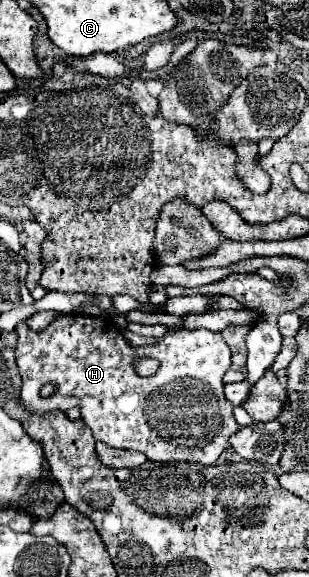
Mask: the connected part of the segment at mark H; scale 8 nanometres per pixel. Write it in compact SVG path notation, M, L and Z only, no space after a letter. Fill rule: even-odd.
M84 313L62 315L42 331L32 331L26 323L20 323L16 333L16 363L22 377L20 401L28 413L42 415L56 409L68 411L70 405L78 407L82 419L94 431L96 441L116 449L142 452L150 461L192 463L192 459L196 459L196 463L216 463L216 459L230 459L230 455L236 455L232 447L228 447L228 439L240 427L233 416L233 405L222 391L222 377L230 369L230 347L220 333L212 333L208 329L182 329L166 333L158 345L128 347L128 341L118 331L114 321ZM138 357L152 357L160 361L158 371L150 377L140 377L134 371L134 359ZM44 383L58 385L58 391L48 399L38 395Z

